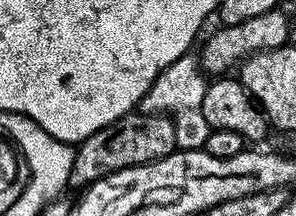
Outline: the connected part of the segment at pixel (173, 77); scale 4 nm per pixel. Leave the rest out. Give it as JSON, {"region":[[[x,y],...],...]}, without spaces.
{"region":[[[188,52],[167,67],[140,99],[139,110],[143,114],[161,113],[169,116],[175,126],[176,145],[179,150],[201,150],[211,127],[202,112],[202,100],[208,81],[199,65],[199,56]]]}

